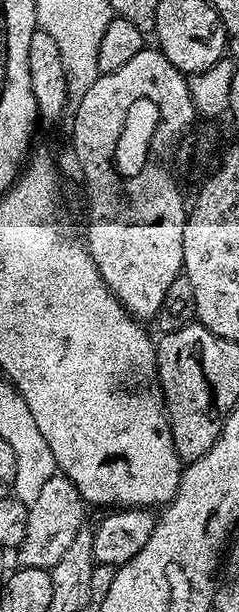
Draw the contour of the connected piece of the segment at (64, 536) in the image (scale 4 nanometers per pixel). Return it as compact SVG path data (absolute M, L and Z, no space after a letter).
M57 473L49 477L49 481L41 488L37 501L33 501L27 508L27 524L25 525L25 541L17 549L19 567L42 567L50 569L61 561L61 557L69 545L73 545L73 537L84 530L83 510L85 504L77 485L69 481L69 477Z

